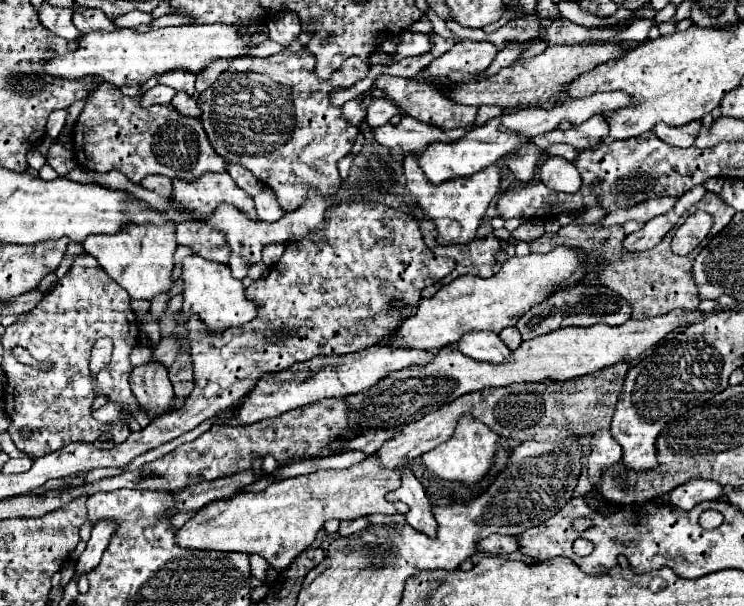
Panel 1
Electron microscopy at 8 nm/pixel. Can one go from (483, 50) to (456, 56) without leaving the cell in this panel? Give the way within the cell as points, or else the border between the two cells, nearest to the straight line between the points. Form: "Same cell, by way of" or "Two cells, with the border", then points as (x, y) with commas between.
Same cell, by way of (469, 55)

